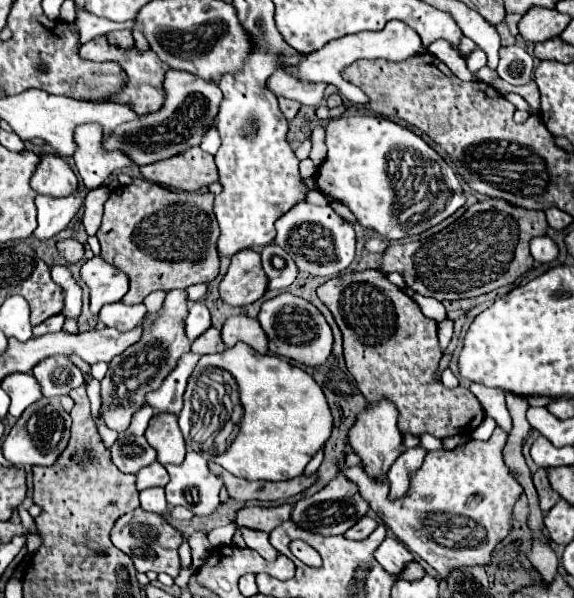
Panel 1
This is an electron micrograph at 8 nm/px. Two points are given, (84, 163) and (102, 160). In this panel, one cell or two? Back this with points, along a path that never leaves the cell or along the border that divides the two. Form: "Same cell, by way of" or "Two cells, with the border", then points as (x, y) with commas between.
Same cell, by way of (93, 166)

